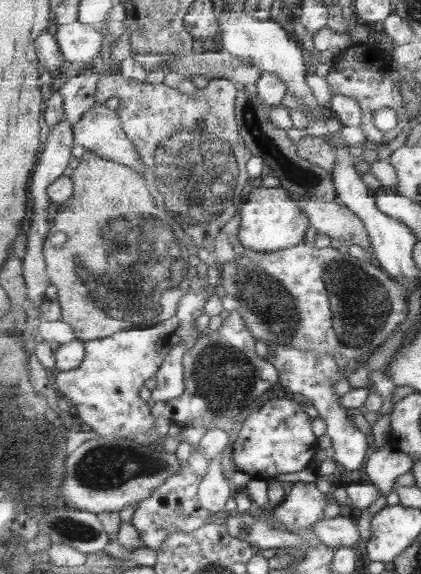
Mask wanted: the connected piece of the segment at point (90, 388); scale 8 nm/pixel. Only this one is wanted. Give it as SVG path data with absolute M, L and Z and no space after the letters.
M208 274L190 278L191 290L180 299L179 307L175 309L170 319L156 324L154 327L145 329L130 329L120 331L112 337L85 342L85 360L80 367L70 371L60 371L55 379L55 385L62 391L76 413L79 422L84 422L91 430L98 433L98 436L116 436L128 438L136 434L146 434L154 430L156 418L152 411L152 403L142 400L141 389L150 377L156 377L160 366L166 356L178 344L186 344L189 349L197 342L202 331L195 329L194 320L205 313L205 305L212 293L207 291L209 286Z

